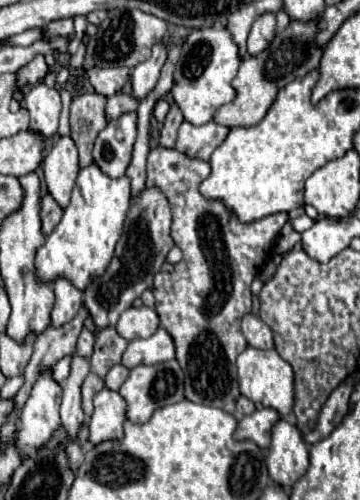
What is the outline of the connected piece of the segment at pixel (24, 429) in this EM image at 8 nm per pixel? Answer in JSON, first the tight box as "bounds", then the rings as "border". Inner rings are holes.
{"bounds":[17,368,61,458],"border":[[[53,368],[41,370],[21,412],[17,448],[21,448],[23,458],[33,456],[33,452],[37,452],[37,448],[49,440],[53,428],[61,424],[61,394],[61,384],[53,380]]]}

